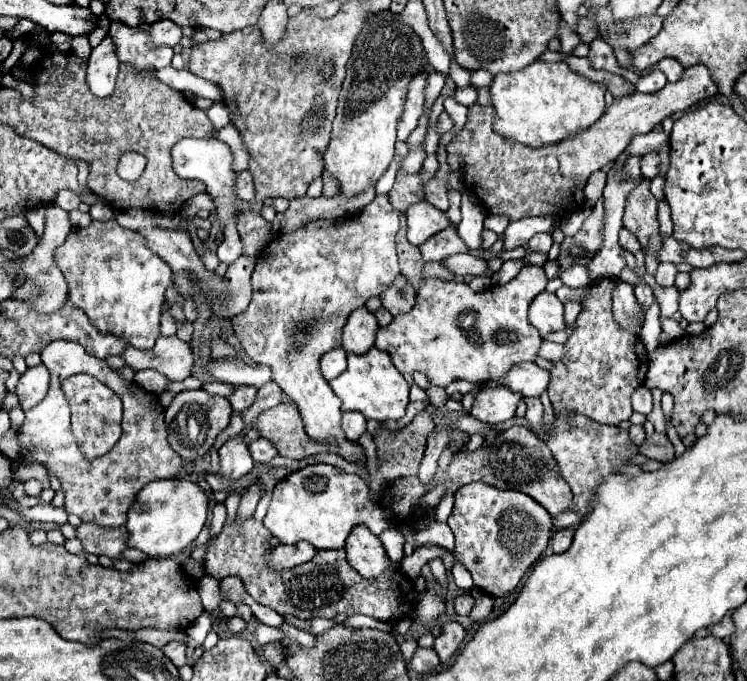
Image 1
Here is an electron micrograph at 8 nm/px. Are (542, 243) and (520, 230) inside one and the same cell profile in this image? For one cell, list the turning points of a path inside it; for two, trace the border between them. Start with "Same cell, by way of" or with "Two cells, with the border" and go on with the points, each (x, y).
Two cells, with the border (526, 246), (528, 244), (528, 241), (530, 241), (530, 239), (532, 239), (534, 235), (537, 235), (541, 232), (551, 233)

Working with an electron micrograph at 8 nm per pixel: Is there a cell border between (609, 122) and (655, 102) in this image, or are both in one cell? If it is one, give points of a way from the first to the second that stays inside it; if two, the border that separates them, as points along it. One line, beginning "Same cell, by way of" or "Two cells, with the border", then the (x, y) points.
Same cell, by way of (624, 109)

